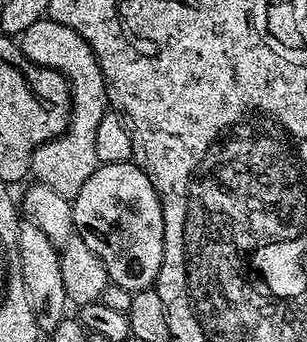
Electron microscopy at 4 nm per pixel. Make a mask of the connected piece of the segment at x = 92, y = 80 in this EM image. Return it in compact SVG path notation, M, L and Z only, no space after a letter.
M44 16L25 29L18 37L18 44L26 59L42 67L57 69L68 81L72 96L72 114L68 120L68 128L61 137L50 139L37 147L32 156L30 173L35 184L51 187L63 197L74 198L100 164L94 142L98 123L102 123L102 115L110 112L108 85L104 82L102 67L96 53L86 43L86 39L78 35L78 31L66 27L66 23L53 21L49 16Z

